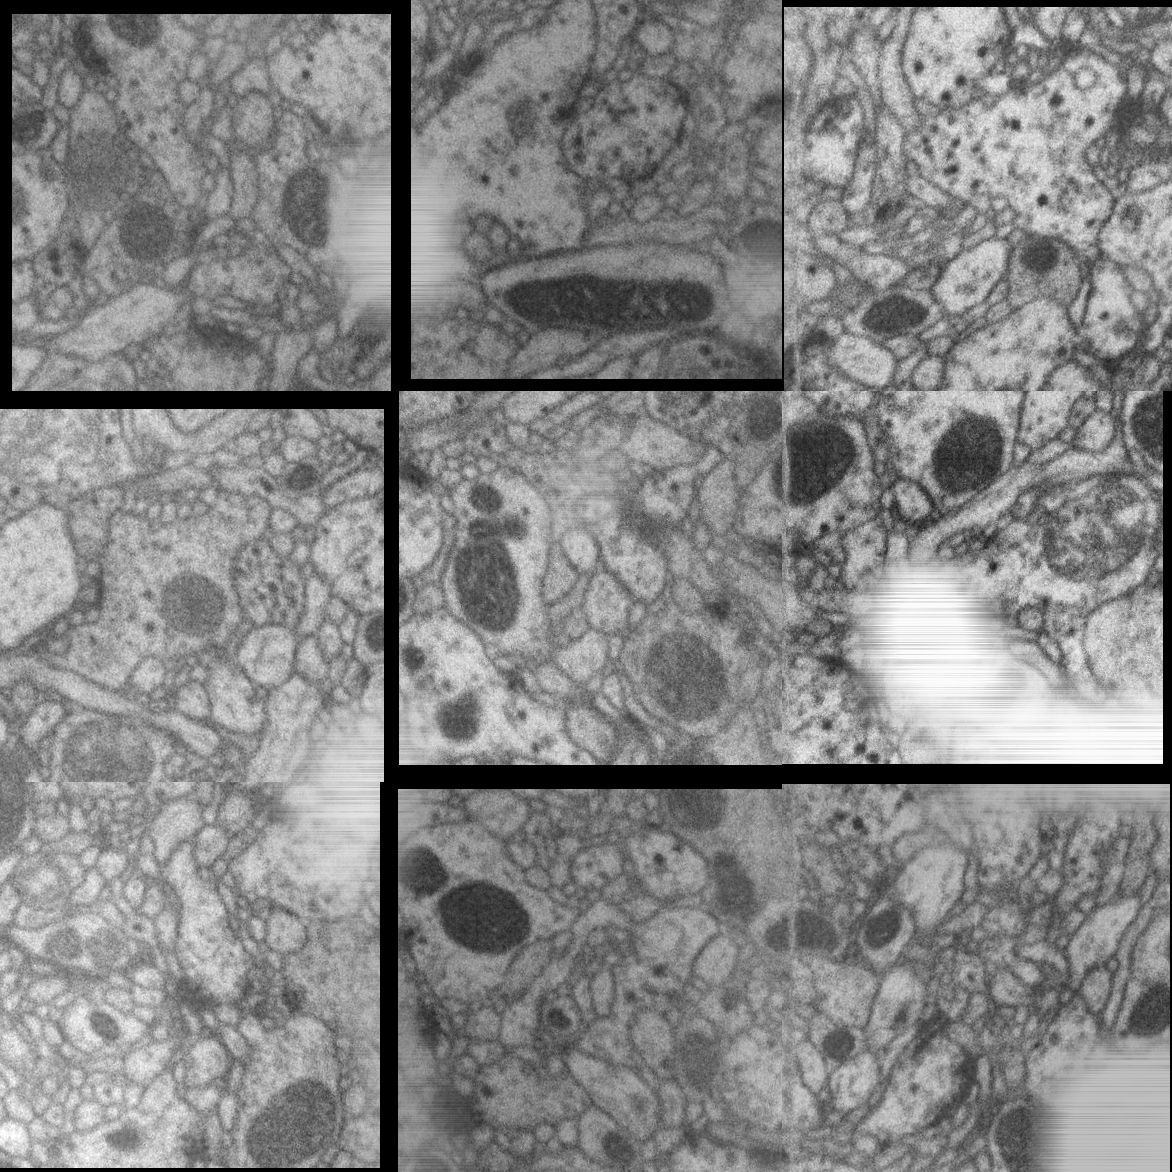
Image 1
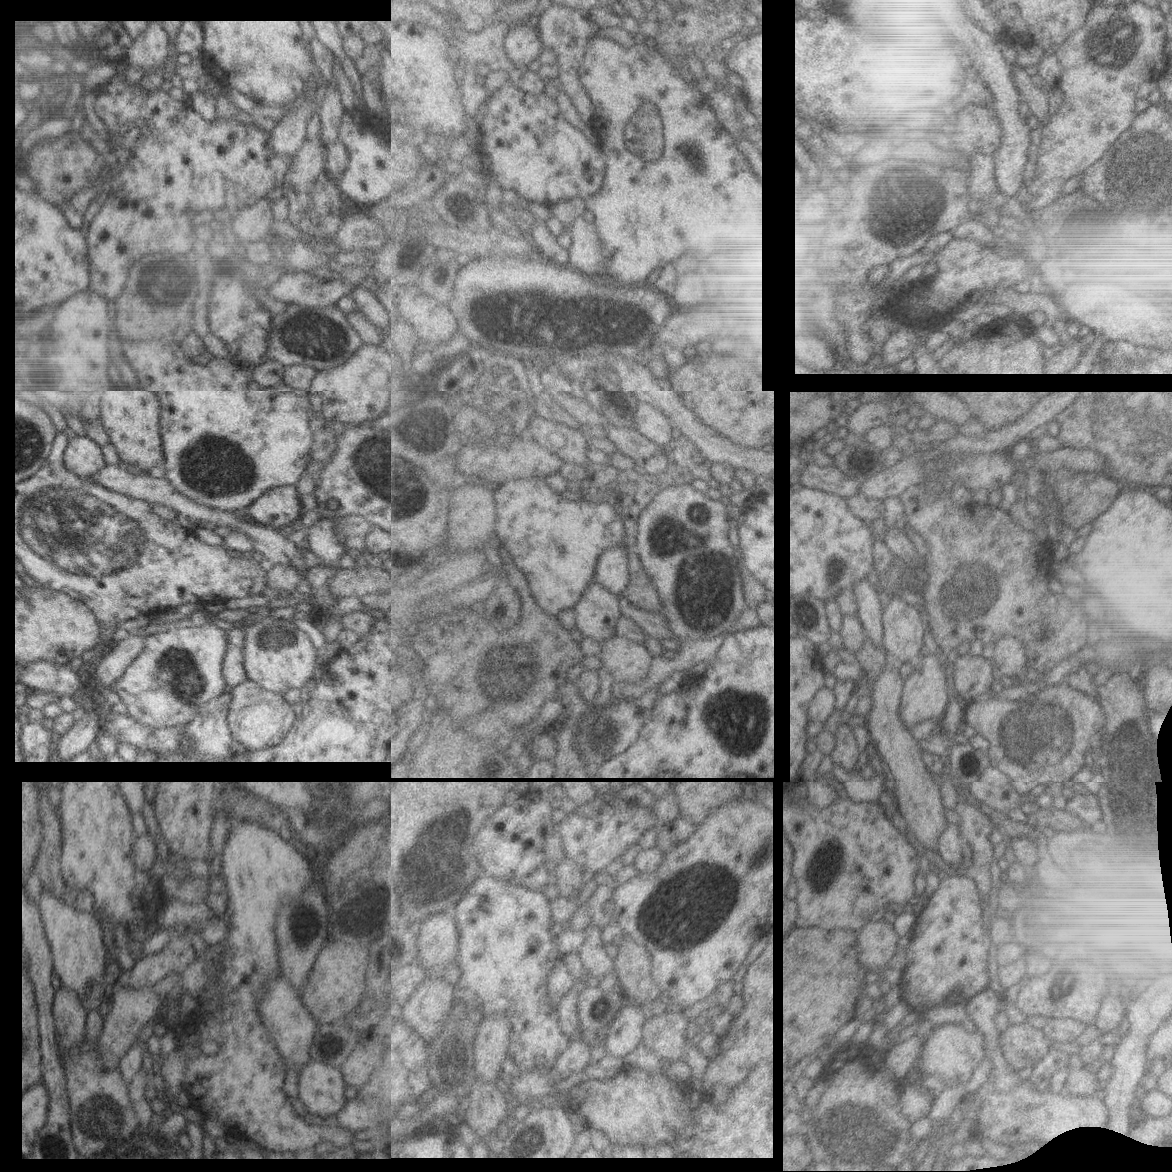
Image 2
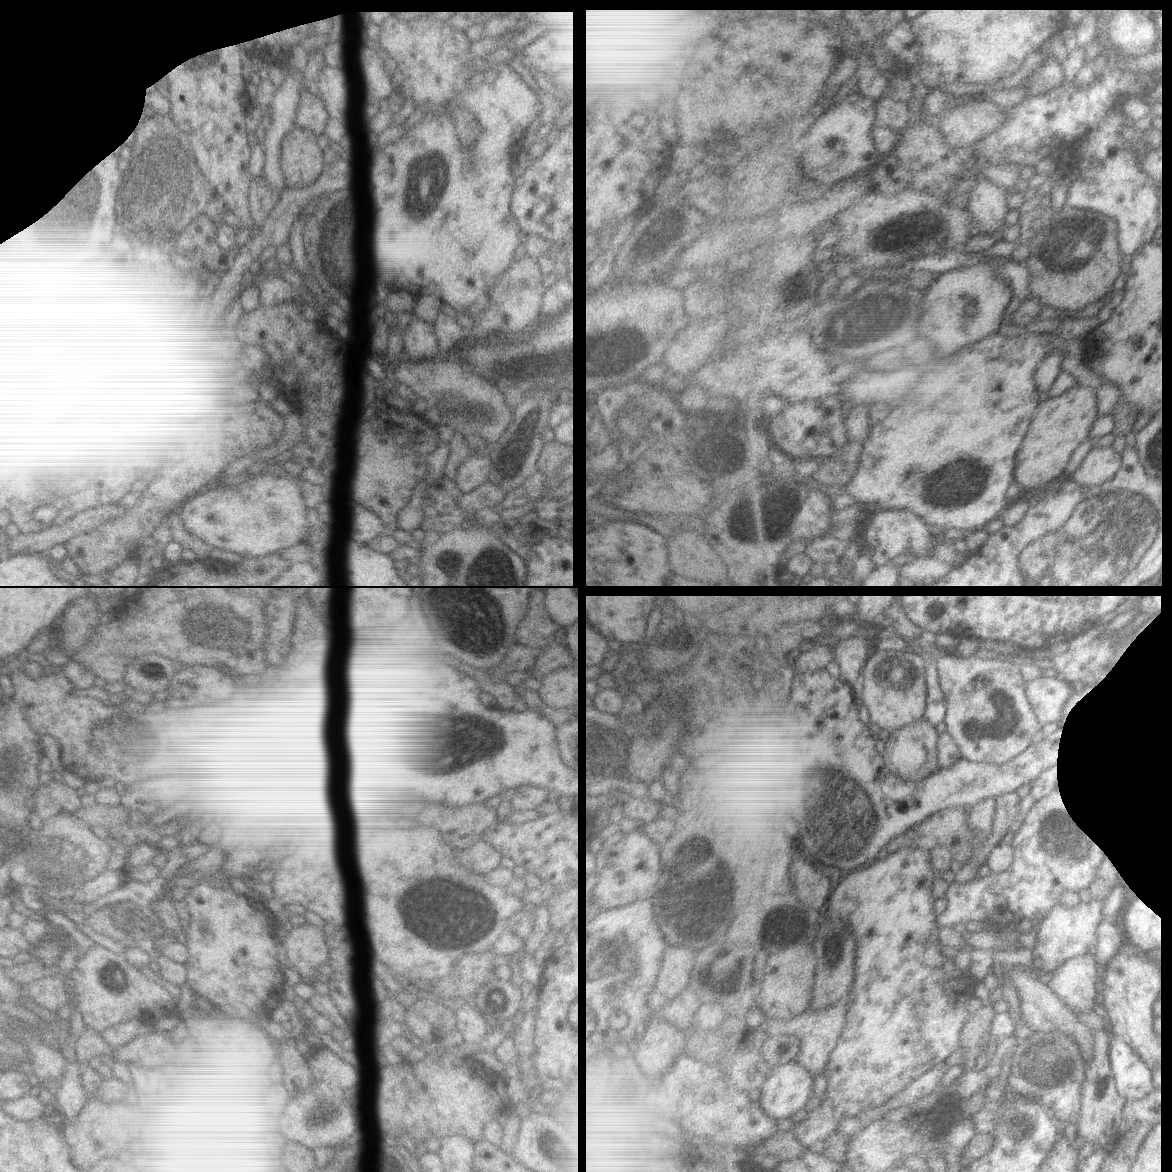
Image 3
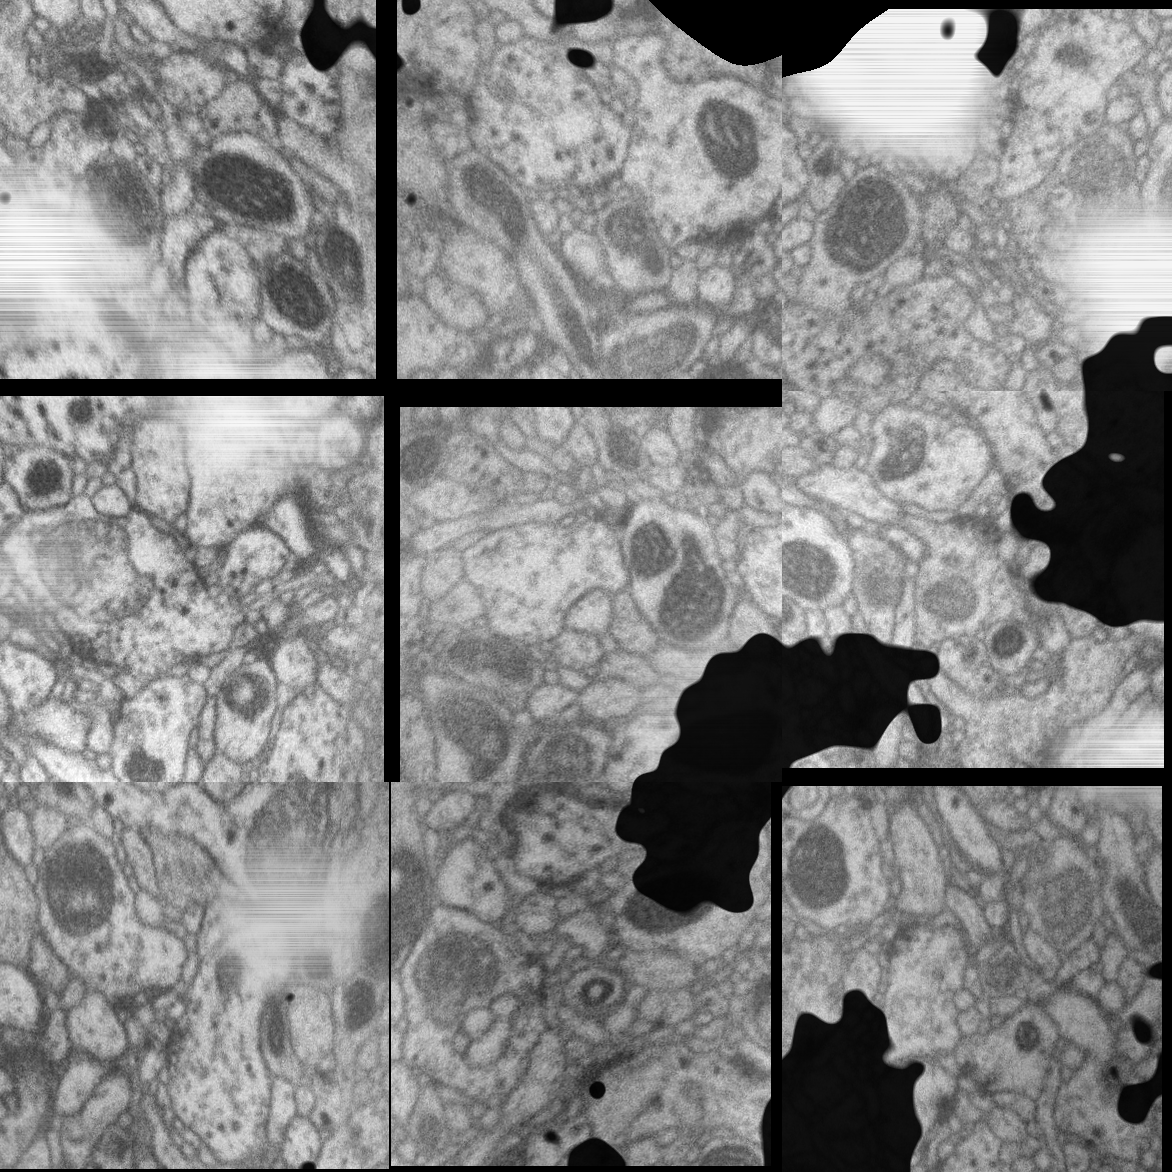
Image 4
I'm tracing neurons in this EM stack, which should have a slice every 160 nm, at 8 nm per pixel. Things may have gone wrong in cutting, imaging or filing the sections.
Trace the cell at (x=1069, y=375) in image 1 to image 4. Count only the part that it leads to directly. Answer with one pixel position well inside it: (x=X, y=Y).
(x=157, y=456)

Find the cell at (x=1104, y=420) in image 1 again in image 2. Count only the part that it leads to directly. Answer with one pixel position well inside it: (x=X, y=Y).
(x=83, y=459)

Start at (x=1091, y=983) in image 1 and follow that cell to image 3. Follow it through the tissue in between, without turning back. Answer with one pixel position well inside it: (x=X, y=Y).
(x=1076, y=983)

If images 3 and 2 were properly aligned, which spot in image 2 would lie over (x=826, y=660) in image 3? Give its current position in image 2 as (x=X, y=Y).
(x=360, y=631)

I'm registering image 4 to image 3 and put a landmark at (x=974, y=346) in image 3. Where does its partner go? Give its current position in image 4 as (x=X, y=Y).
(x=211, y=325)

